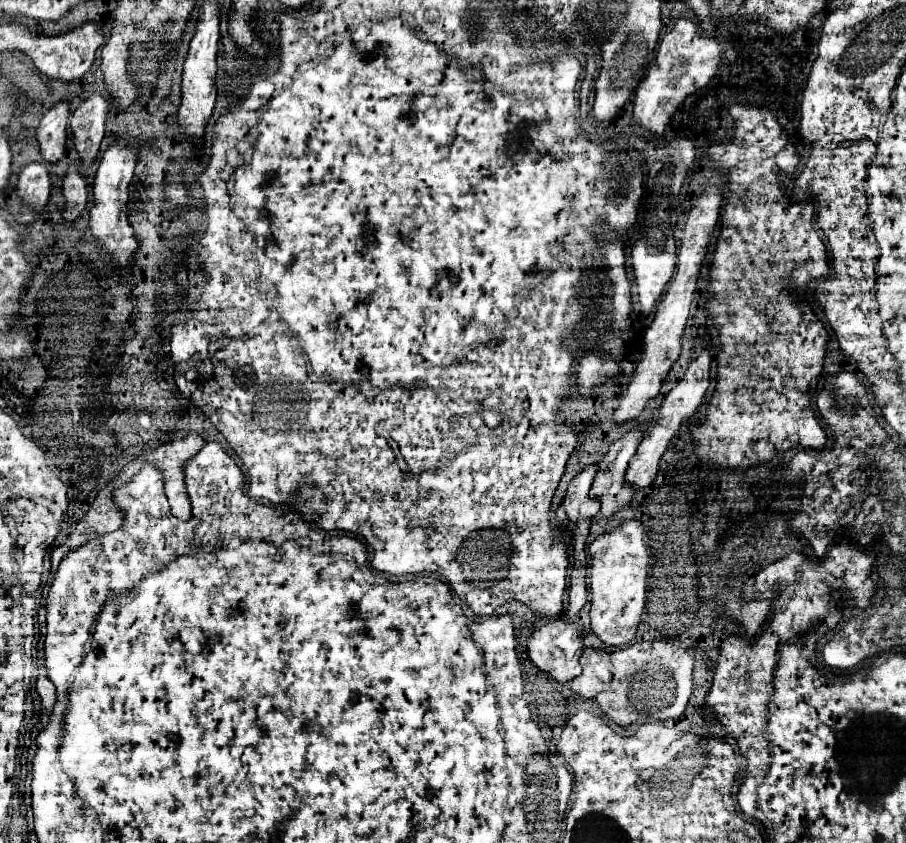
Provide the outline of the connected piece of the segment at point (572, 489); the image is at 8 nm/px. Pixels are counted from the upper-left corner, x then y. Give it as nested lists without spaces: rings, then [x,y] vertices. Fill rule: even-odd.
[[[590,465],[586,467],[586,471],[578,473],[568,485],[568,493],[562,501],[568,521],[576,523],[582,519],[594,519],[598,515],[598,501],[592,499],[588,493],[594,481],[594,475],[596,475],[596,469]]]

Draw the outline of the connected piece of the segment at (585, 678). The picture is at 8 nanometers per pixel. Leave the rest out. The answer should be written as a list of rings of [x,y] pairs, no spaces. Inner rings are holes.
[[[584,649],[580,657],[582,675],[576,677],[570,685],[572,691],[582,699],[596,699],[598,693],[610,689],[612,673],[610,673],[610,657],[606,651],[598,649]]]

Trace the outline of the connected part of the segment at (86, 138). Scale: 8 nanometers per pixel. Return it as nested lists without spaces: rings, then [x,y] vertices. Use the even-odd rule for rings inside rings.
[[[100,95],[88,97],[70,117],[74,145],[82,163],[90,165],[98,157],[98,149],[104,137],[108,101]]]

